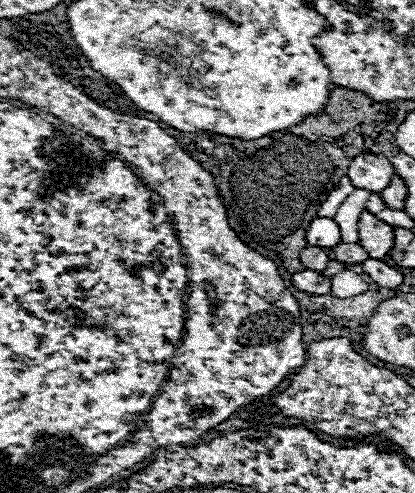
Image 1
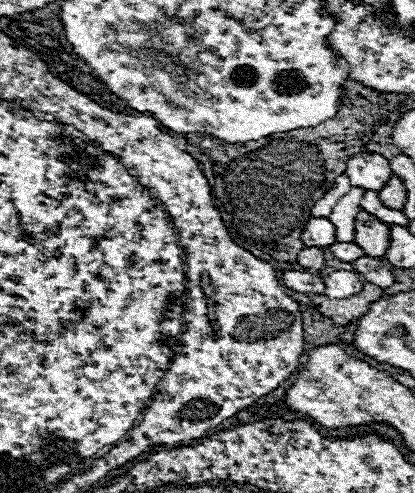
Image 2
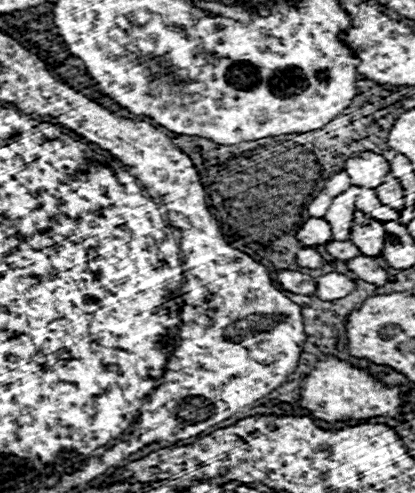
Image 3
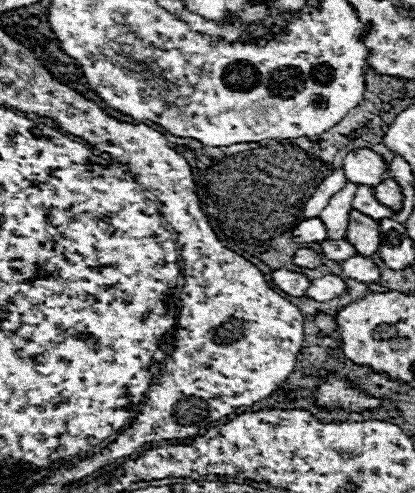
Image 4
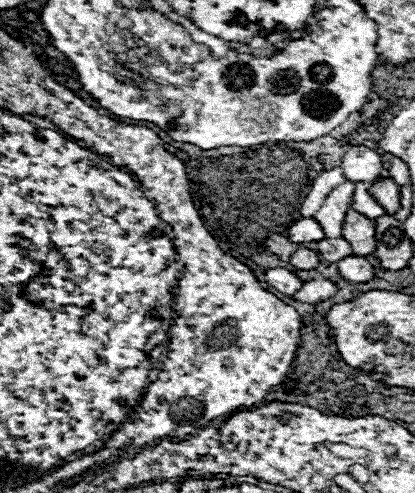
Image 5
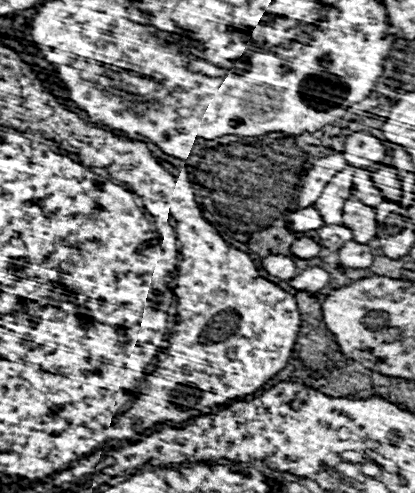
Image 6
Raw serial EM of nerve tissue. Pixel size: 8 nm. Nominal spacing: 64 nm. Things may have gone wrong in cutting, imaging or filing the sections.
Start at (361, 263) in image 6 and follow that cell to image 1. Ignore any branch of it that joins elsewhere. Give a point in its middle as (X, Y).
(387, 277)

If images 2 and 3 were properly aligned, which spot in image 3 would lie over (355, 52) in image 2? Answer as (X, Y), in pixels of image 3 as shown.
(355, 52)

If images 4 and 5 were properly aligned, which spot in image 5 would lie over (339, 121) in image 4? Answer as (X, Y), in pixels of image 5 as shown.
(339, 121)

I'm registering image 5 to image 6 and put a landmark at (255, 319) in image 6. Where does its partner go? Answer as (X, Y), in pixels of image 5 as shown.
(251, 331)

